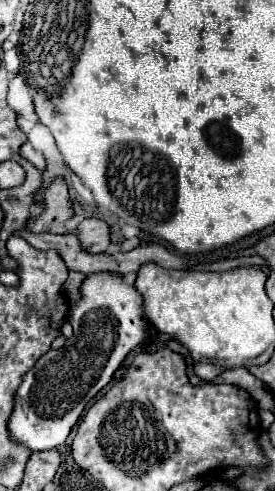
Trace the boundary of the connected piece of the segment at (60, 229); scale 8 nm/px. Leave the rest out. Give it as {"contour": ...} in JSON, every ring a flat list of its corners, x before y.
{"contour":[[57,179,51,187,45,189,45,209,27,223,31,233,67,233,65,221,73,217,73,209,67,195,67,185,63,179]]}

